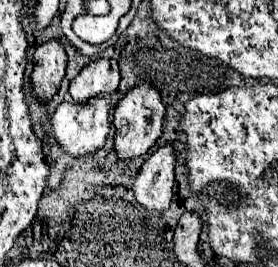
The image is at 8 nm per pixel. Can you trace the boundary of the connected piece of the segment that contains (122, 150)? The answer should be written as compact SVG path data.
M141 83L137 89L129 89L123 99L119 101L119 109L115 109L113 125L117 129L115 135L115 151L123 159L133 159L139 155L145 155L149 147L155 145L155 141L161 137L165 119L165 105L161 101L161 95L157 89L153 89L151 83Z

